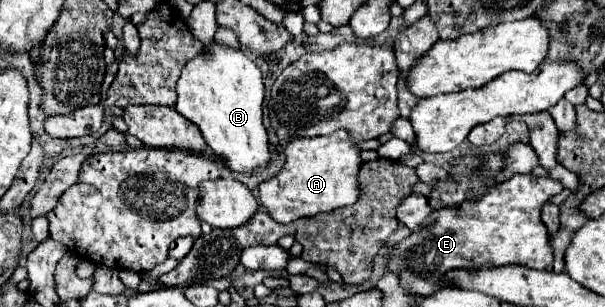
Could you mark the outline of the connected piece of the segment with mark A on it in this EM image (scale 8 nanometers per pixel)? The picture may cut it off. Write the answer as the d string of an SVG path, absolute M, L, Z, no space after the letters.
M339 130L331 136L297 138L285 148L287 164L271 180L259 184L259 200L275 222L289 224L301 216L315 216L319 212L333 212L337 208L351 206L357 202L361 150L347 130Z

